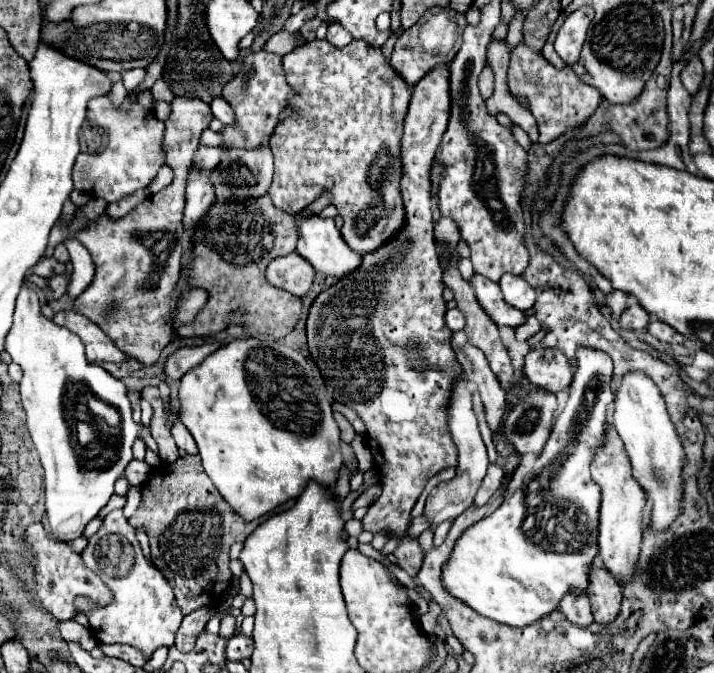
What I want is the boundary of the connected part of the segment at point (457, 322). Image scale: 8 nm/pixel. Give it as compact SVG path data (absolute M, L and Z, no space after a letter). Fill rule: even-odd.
M449 309L445 315L445 323L451 331L461 331L465 327L465 315L459 309Z

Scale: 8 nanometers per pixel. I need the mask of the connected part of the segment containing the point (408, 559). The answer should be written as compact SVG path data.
M409 539L411 543L399 543L397 549L393 551L393 555L397 557L399 561L399 567L405 569L411 577L415 577L421 569L421 563L423 563L423 557L425 557L425 551L421 549L421 545L413 539Z

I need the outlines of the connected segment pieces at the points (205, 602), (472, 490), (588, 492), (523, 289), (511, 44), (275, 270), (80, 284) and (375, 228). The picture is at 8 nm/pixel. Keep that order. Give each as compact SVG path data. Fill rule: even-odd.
M199 455L179 457L175 463L159 463L147 483L141 487L141 505L139 511L129 519L133 527L151 527L165 529L177 515L185 513L185 575L165 575L169 581L177 605L183 615L189 615L195 609L209 607L217 609L223 601L225 591L231 585L231 569L229 569L229 549L237 541L245 541L255 529L257 521L247 523L241 521L241 515L233 511L233 507L221 497L217 487L205 475ZM153 517L159 519L159 525L153 525Z
M461 375L453 383L451 393L453 395L449 397L447 413L449 413L451 437L453 437L453 443L459 449L459 465L457 465L457 475L453 477L453 481L447 481L445 485L437 485L437 489L433 489L433 493L429 493L429 499L427 499L423 515L427 519L431 519L431 523L433 523L431 529L435 529L445 519L459 517L473 503L473 497L475 497L477 489L481 487L481 481L483 481L483 477L487 473L487 465L489 465L487 447L483 443L481 431L479 431L479 423L477 423L477 417L473 413L473 393L467 389L467 377L465 375Z
M579 345L579 347L577 347L577 373L575 373L575 379L573 379L573 383L571 383L571 387L569 387L567 405L565 405L565 409L557 415L557 419L555 419L555 423L553 423L551 437L549 437L549 441L547 441L547 445L545 445L541 457L537 459L533 471L523 479L521 489L517 489L511 497L507 495L507 497L505 497L505 503L503 503L493 515L489 515L489 517L481 519L479 523L475 523L473 527L469 527L469 529L463 533L463 537L457 541L457 545L455 545L455 549L453 549L453 555L451 555L449 563L445 565L445 573L443 573L443 583L445 583L445 587L449 589L449 593L453 593L453 597L461 599L461 601L467 603L471 609L475 609L475 611L481 613L483 617L489 617L489 619L493 619L493 621L497 621L497 623L511 625L511 627L527 627L527 625L533 625L533 623L537 623L539 619L547 617L549 613L557 611L557 609L559 609L559 601L561 601L567 593L573 593L573 591L575 591L575 593L583 593L583 595L587 593L587 587L589 587L589 573L591 573L593 561L595 561L597 555L599 555L597 535L599 535L599 507L601 507L601 489L599 489L597 483L593 483L591 473L589 473L589 465L591 465L591 461L593 461L593 457L595 457L595 451L605 443L605 429L607 429L609 423L611 423L609 417L607 417L607 409L609 409L609 405L613 403L613 399L615 399L615 389L613 389L613 361L611 361L611 357L609 357L607 353L603 353L603 351L599 351L599 349L591 349L591 347ZM553 463L557 465L557 471L555 471L555 475L551 477L551 489L549 489L549 491L543 491L543 495L545 495L545 505L549 505L549 503L553 505L553 507L551 507L551 509L553 509L553 515L547 517L547 513L543 513L543 511L533 513L533 511L527 507L527 495L525 495L525 493L527 493L529 483L531 483L545 467L549 467L549 465L553 465Z
M505 275L505 277L501 277L499 285L501 285L503 297L505 297L505 301L509 305L525 311L527 316L534 314L531 307L533 307L535 299L537 299L537 293L521 275Z
M517 11L513 21L511 21L511 27L509 27L509 33L507 33L507 51L513 51L523 41L523 35L521 35L523 17L525 17L523 11Z
M289 253L269 263L267 277L275 287L285 289L295 297L305 297L305 293L309 293L313 285L315 269L311 269L311 265L301 255Z
M67 239L65 247L67 247L67 251L71 255L71 263L73 263L73 277L71 277L71 283L69 283L65 294L74 299L93 281L95 263L93 263L89 251L85 247L81 247L75 239Z
M315 39L297 47L289 55L283 55L283 69L291 87L287 107L291 107L295 113L277 125L269 139L275 157L275 177L269 187L273 205L295 215L313 203L323 191L327 191L331 195L331 205L337 207L337 213L343 219L341 235L345 243L359 255L373 253L405 227L405 205L399 187L399 149L411 89L385 61L381 49L363 39L353 39L343 49L333 47L327 39ZM363 213L369 213L367 221L359 219Z

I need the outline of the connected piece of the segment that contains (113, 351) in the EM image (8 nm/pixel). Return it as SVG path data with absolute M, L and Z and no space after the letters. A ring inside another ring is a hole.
M59 311L53 319L57 325L67 327L69 331L73 331L75 335L81 337L81 341L85 343L87 349L87 357L93 363L103 363L103 361L111 361L111 363L123 363L129 357L87 317L75 313L75 311Z

